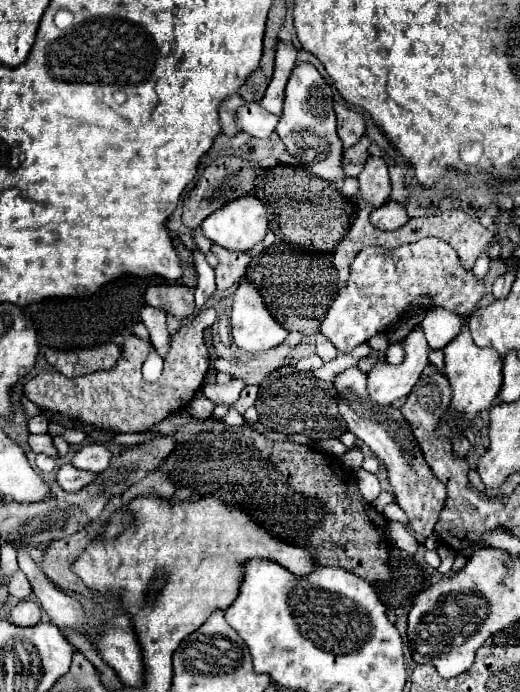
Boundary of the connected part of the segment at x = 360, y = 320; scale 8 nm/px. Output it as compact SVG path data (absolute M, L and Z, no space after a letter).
M424 238L424 240L418 240L416 244L404 244L394 250L368 246L354 258L348 284L346 284L346 288L340 290L338 298L330 304L326 318L320 326L320 332L330 338L330 342L338 348L338 352L348 352L348 350L356 348L358 344L364 344L368 338L376 336L378 332L386 332L386 330L394 328L402 320L402 316L406 316L410 312L408 304L416 296L426 296L426 294L434 298L436 306L454 310L468 318L474 312L474 306L478 304L478 300L484 296L484 286L478 278L474 278L472 272L468 272L460 266L456 250L440 238Z

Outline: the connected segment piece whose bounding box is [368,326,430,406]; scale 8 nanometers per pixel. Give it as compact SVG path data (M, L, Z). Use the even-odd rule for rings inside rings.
M420 326L412 328L400 344L404 350L402 364L386 364L386 360L382 360L376 362L368 374L368 394L374 406L390 406L398 398L408 396L428 364L430 348Z

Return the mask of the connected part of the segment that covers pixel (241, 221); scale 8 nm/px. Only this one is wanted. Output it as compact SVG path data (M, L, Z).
M248 194L248 196L240 196L236 200L230 200L228 204L224 204L224 208L218 208L216 212L212 212L202 222L200 228L206 238L210 238L212 242L216 242L228 250L252 250L266 236L268 216L266 216L264 204L254 194Z

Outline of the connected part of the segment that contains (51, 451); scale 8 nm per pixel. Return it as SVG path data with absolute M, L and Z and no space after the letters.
M30 434L28 444L30 444L30 448L32 448L36 454L42 452L42 454L53 458L58 457L58 452L56 452L56 448L54 448L54 444L52 444L52 436L50 436L50 434Z

